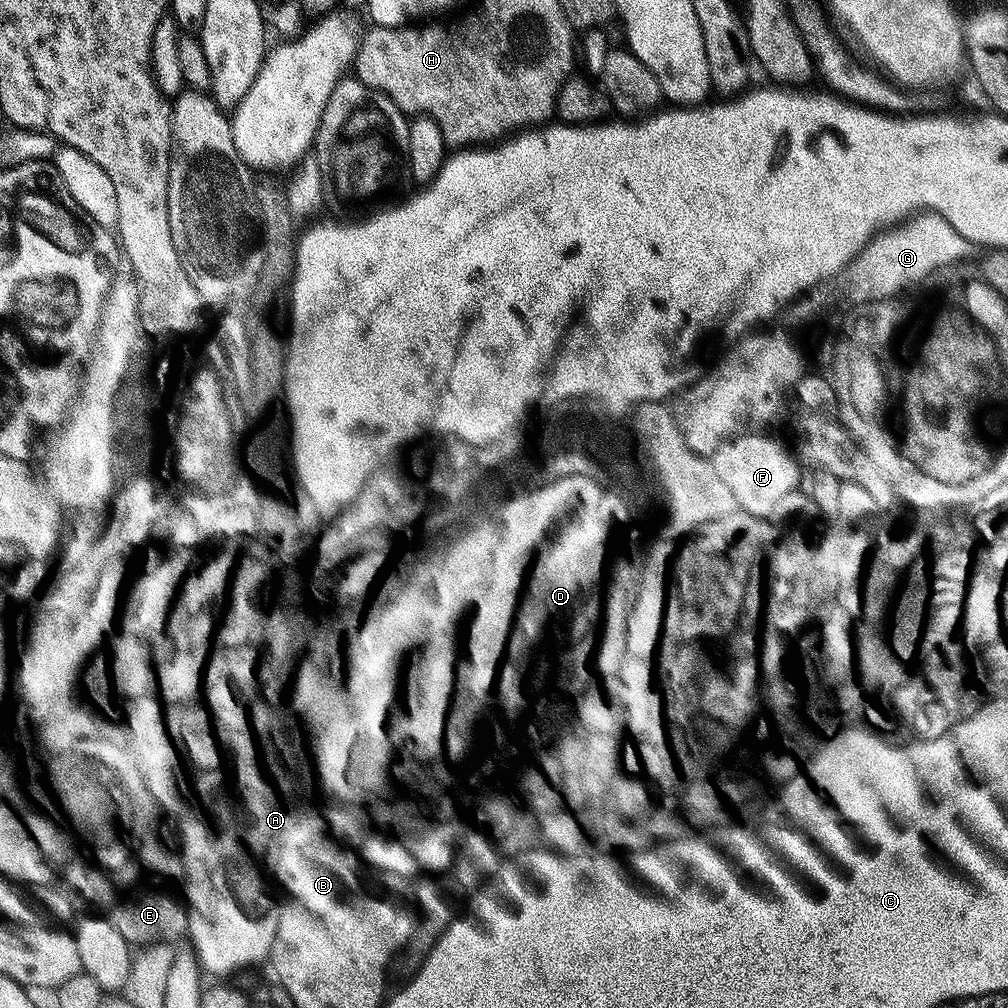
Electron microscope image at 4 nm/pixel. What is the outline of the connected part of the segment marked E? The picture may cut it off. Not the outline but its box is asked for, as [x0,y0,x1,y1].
[106,868,190,946]

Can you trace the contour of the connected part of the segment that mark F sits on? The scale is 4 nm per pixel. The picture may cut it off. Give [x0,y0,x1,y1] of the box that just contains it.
[714,434,801,518]

